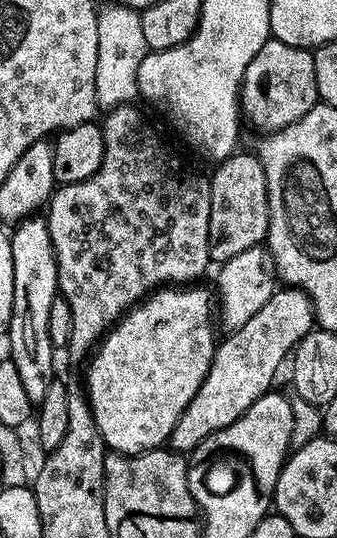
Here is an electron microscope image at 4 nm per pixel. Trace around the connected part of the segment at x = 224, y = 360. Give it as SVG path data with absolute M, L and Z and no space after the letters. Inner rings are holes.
M277 288L274 289L271 300L267 300L267 304L263 304L263 308L259 308L259 312L255 312L255 316L251 316L251 320L247 320L247 324L243 324L238 330L228 331L224 336L225 339L216 343L213 358L217 362L215 366L215 374L213 380L217 382L217 386L223 388L205 388L205 394L213 394L207 398L199 398L199 404L195 404L195 408L203 406L203 416L205 418L219 418L219 420L205 420L213 424L221 424L225 420L225 414L229 414L229 418L233 414L243 416L243 412L247 412L247 408L251 408L251 404L255 404L255 400L259 400L259 396L270 393L273 377L277 374L277 365L281 361L288 359L293 351L297 349L297 343L303 340L303 336L307 336L310 330L314 329L315 319L313 316L313 302L302 290L296 288ZM241 386L243 390L239 390L239 408L231 406L231 394L233 388Z

